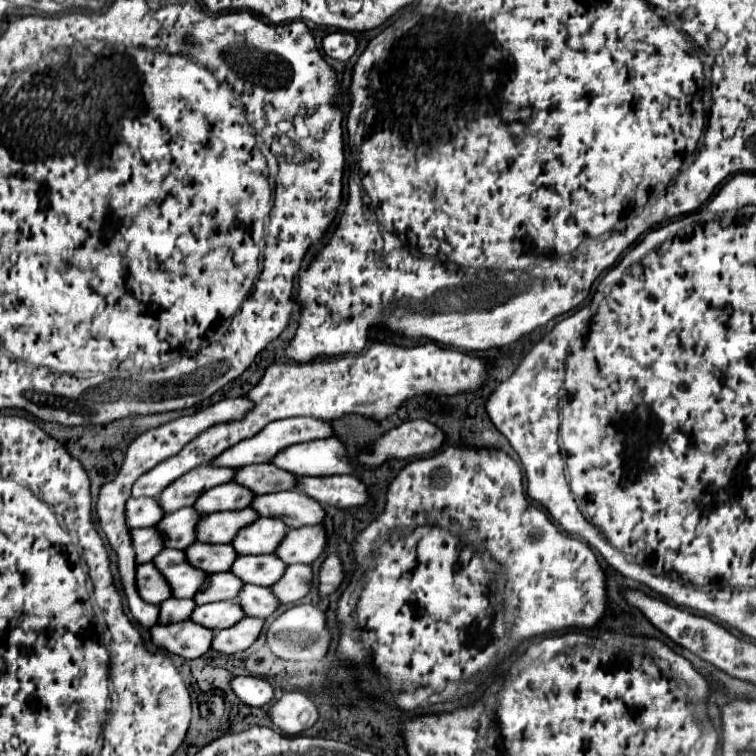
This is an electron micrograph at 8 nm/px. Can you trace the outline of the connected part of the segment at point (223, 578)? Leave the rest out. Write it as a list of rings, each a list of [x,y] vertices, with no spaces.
[[[211,573],[209,579],[205,581],[205,587],[201,587],[201,591],[197,591],[193,601],[197,605],[205,605],[205,603],[213,603],[213,601],[235,599],[237,593],[241,591],[241,587],[243,587],[243,581],[239,581],[233,573]]]

